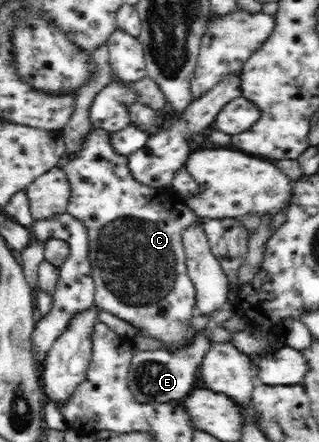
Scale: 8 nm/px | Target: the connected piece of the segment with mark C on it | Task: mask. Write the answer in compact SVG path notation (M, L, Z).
M94 127L88 130L86 134L80 138L80 149L73 151L70 155L65 154L58 162L58 167L66 172L68 180L70 180L70 203L67 207L67 212L79 220L83 224L84 230L87 232L88 252L87 257L91 263L91 272L93 280L95 281L95 307L102 308L112 314L116 314L118 318L124 321L132 322L140 330L140 336L150 336L159 339L163 343L163 349L166 350L180 350L186 349L186 345L192 344L192 337L196 335L196 330L190 325L190 320L194 313L195 306L195 287L193 281L190 279L188 268L186 265L185 244L182 241L182 233L186 227L194 225L194 223L203 223L206 219L198 216L188 204L185 198L178 195L172 188L155 188L139 182L133 176L129 168L129 157L126 154L119 154L112 145L112 133L105 129Z

